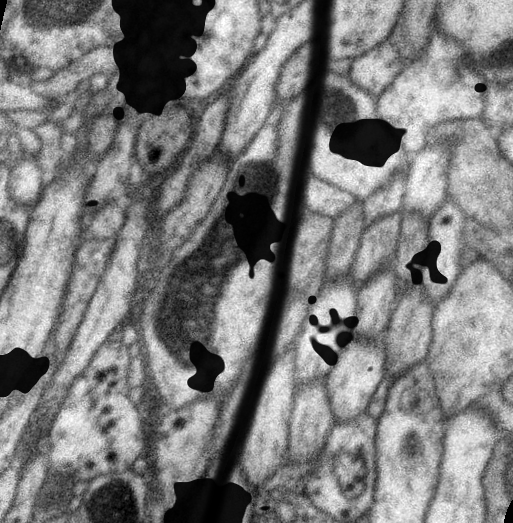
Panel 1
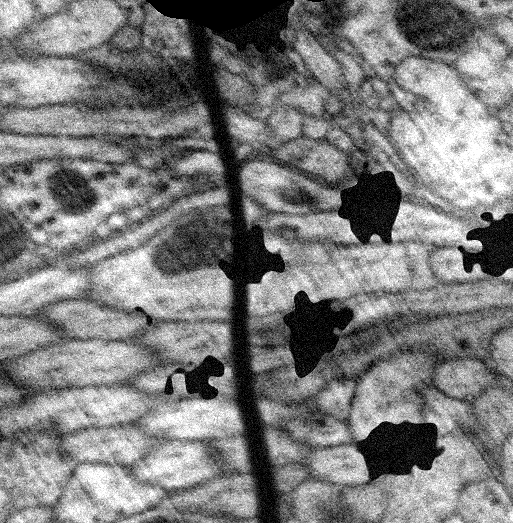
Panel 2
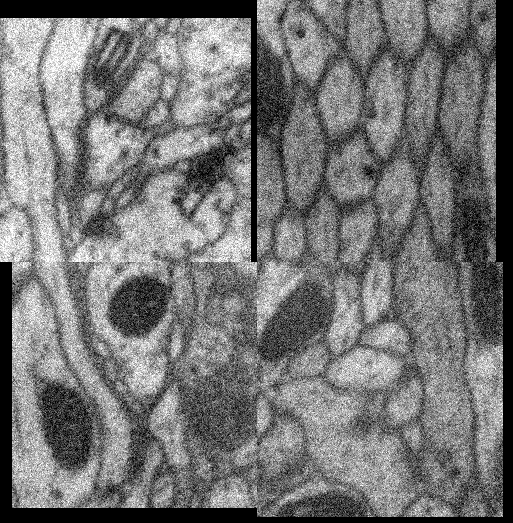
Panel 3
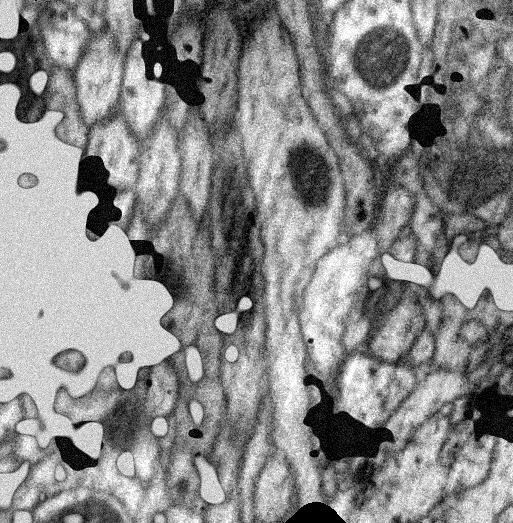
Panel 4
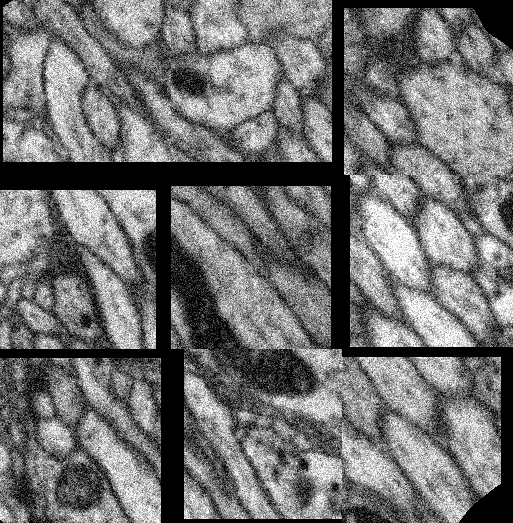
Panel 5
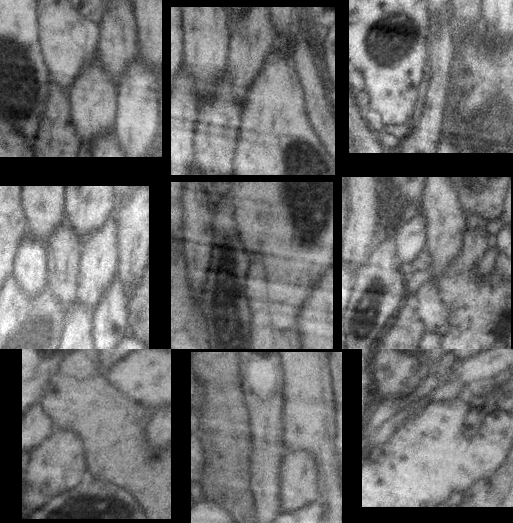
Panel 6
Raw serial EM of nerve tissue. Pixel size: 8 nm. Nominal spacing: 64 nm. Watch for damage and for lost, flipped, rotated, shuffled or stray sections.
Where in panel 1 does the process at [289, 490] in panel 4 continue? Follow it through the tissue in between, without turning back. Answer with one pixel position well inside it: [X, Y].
[298, 73]

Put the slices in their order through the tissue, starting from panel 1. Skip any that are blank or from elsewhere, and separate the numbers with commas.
1, 5, 2, 6, 3, 4

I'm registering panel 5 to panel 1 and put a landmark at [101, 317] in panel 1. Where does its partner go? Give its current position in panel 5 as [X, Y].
[216, 432]

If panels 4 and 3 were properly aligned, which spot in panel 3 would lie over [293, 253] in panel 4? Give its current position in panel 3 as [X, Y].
[48, 499]

